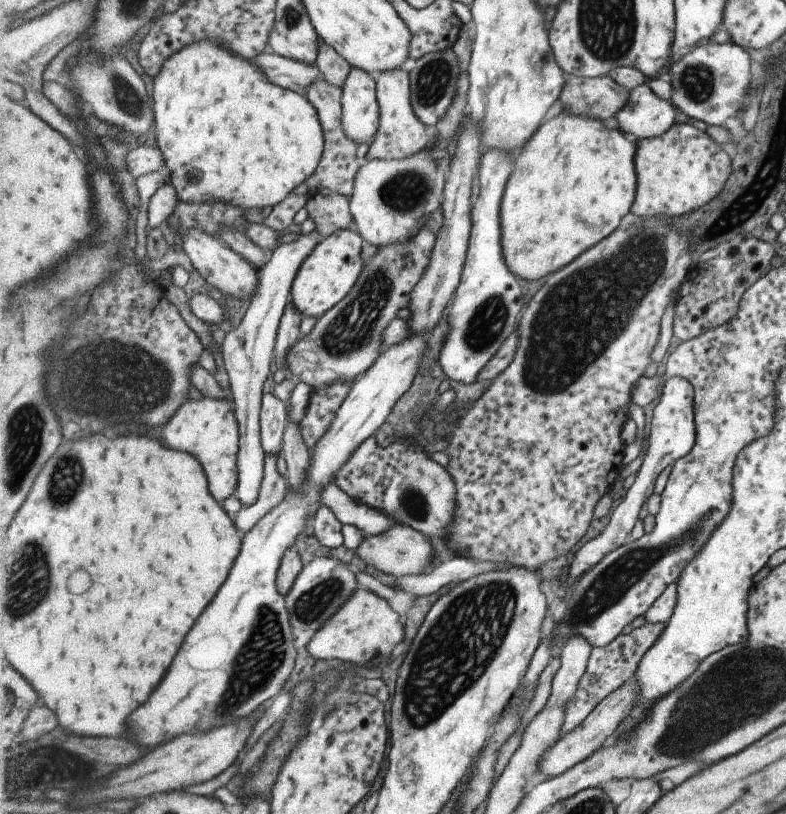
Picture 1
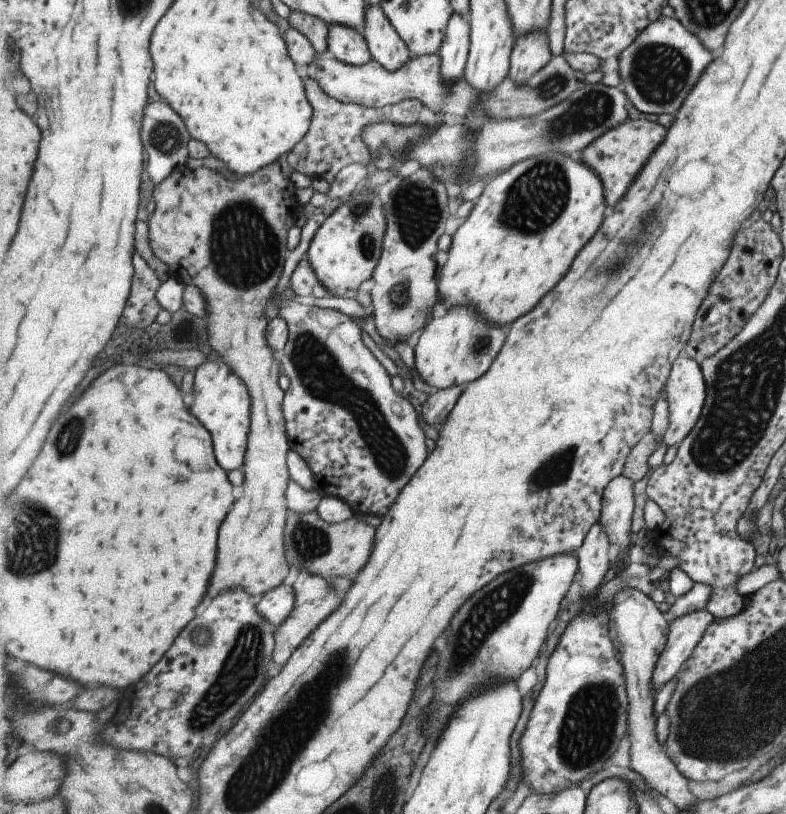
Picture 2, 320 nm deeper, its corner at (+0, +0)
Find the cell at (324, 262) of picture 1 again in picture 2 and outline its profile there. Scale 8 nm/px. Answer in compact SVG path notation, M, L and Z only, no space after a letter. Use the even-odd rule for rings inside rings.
M359 186L354 195L320 224L307 250L307 259L330 294L345 297L374 276L384 252L388 216L379 194Z

